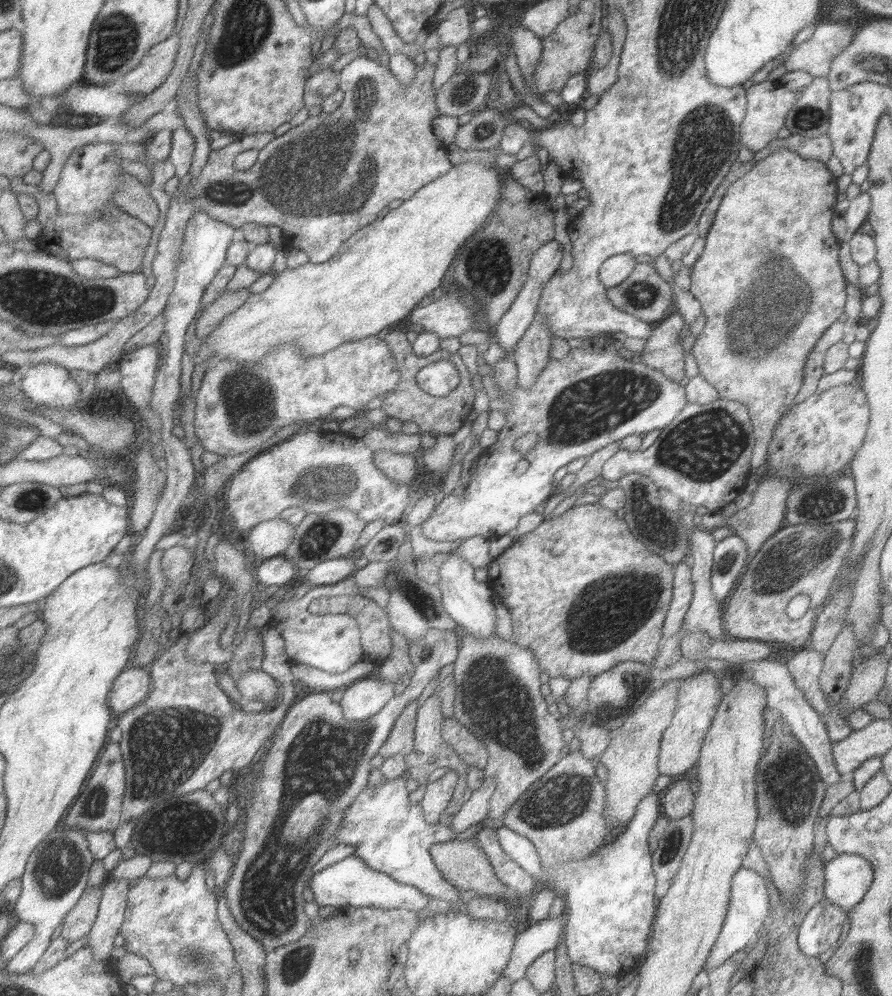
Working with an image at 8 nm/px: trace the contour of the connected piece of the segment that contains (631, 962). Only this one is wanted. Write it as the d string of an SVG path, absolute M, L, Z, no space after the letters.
M651 792L651 796L643 800L641 806L637 808L635 820L631 820L629 828L613 844L595 852L591 858L569 862L561 866L559 870L543 868L539 852L531 840L527 840L525 836L519 836L511 828L499 830L499 842L503 850L509 854L509 858L519 862L537 880L547 878L549 888L553 888L559 896L565 898L567 902L565 910L569 912L569 926L567 926L565 940L569 946L569 954L577 964L595 968L603 978L607 974L615 978L623 978L631 974L635 968L641 970L643 962L647 960L651 952L651 940L655 932L655 882L657 882L655 880L655 858L651 852L651 830L655 828L655 818L657 818L657 794Z

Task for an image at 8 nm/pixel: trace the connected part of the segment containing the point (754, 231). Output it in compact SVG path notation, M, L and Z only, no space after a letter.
M779 148L777 152L773 152L767 158L759 160L747 174L737 178L727 188L727 192L725 192L725 196L723 196L723 200L719 204L719 210L715 214L715 220L711 224L711 230L705 236L703 254L697 258L697 262L691 268L691 288L689 288L689 292L701 304L701 314L705 316L705 328L699 332L691 354L693 354L695 364L699 368L699 376L703 380L707 380L719 392L719 398L735 400L735 402L747 406L749 418L751 418L751 424L753 424L753 434L755 434L755 448L753 448L753 456L751 456L749 474L755 472L757 478L763 474L763 468L765 468L765 462L767 462L767 446L771 442L771 432L775 430L775 424L779 422L779 418L787 410L787 406L793 402L793 398L795 398L795 394L797 394L797 390L801 386L801 378L803 378L807 356L811 354L811 350L815 348L817 340L823 336L823 332L831 324L835 324L841 314L845 314L847 294L845 294L845 278L841 274L839 258L837 258L839 240L831 232L831 218L835 214L835 206L833 204L837 204L835 196L839 194L835 182L837 182L837 178L827 170L825 162L805 160L797 152L791 152L787 148Z

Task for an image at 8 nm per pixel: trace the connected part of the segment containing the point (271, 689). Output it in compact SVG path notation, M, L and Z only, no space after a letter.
M251 670L241 680L237 680L237 690L241 694L241 700L247 704L263 702L265 708L269 710L275 710L283 704L283 700L277 700L279 698L277 678L263 670Z

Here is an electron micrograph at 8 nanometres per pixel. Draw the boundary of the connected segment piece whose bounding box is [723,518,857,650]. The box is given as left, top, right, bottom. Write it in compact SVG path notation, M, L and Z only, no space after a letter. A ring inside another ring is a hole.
M849 518L829 526L783 526L755 552L741 582L729 594L731 600L723 612L725 632L735 640L779 642L783 650L795 646L807 648L815 618L835 590L839 570L851 552L855 524L857 520ZM797 594L807 594L811 606L803 618L791 620L785 608Z

